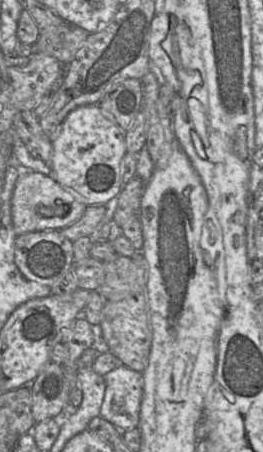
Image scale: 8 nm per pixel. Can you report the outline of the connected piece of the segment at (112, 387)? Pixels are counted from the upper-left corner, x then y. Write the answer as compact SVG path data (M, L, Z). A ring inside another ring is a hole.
M124 365L103 376L106 389L99 416L120 431L138 427L140 405L143 396L143 372Z

